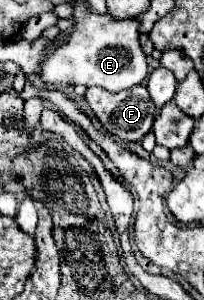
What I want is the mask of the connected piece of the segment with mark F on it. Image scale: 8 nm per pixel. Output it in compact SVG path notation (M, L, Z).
M136 85L136 87L132 87L128 91L120 91L120 93L110 93L100 87L88 87L84 99L92 107L94 115L102 121L104 129L112 135L118 135L128 141L136 141L152 129L152 123L156 117L156 107L154 107L154 103L148 95L148 89L144 85Z

